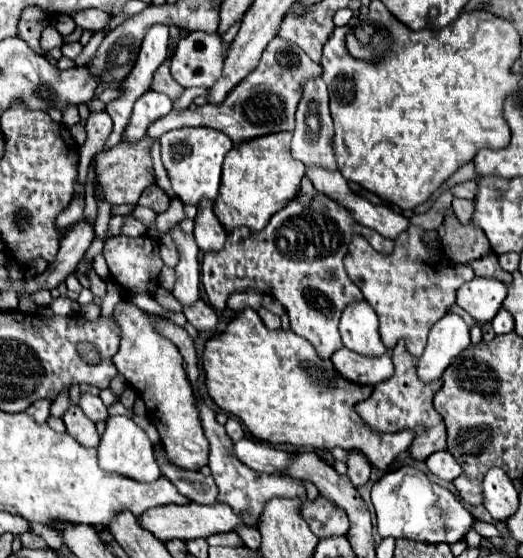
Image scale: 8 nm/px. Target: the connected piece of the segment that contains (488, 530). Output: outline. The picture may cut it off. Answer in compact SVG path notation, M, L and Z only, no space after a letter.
M474 521L470 530L476 531L479 535L485 538L499 536L499 531L495 525L486 522Z

